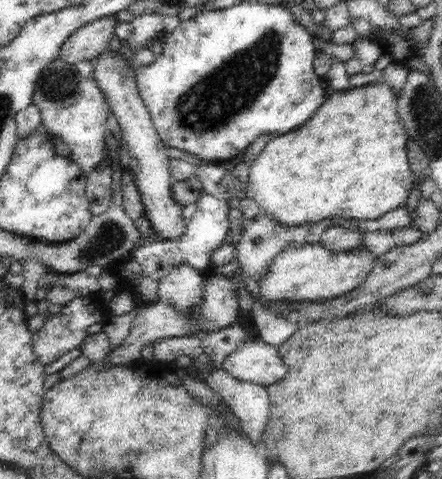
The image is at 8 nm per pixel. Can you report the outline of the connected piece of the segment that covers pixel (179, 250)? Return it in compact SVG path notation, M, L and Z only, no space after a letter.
M202 191L196 200L195 212L186 226L184 234L175 241L150 241L146 246L135 248L130 255L134 257L142 270L153 280L164 278L172 268L178 264L187 264L197 270L209 272L213 264L211 254L220 245L224 245L224 238L228 234L228 203L220 200L212 193Z

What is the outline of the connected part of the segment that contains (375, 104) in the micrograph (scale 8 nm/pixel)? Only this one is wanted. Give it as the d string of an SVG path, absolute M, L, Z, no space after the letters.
M385 82L350 87L331 94L304 126L286 135L275 135L251 162L246 196L258 204L260 213L288 226L311 224L324 218L376 220L407 202L413 187L408 158L408 134L397 114L398 97Z

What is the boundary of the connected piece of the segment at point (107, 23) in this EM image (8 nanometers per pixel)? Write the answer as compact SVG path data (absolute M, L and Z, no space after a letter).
M108 15L85 24L64 41L58 59L70 64L95 59L104 49L108 49L118 23L114 15Z

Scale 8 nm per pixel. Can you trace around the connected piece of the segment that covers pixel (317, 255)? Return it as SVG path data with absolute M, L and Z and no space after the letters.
M319 242L302 244L298 248L282 250L270 266L268 272L258 280L260 295L264 302L270 301L319 301L336 298L360 286L364 278L376 266L378 255L372 253L364 244L353 251L332 252Z

